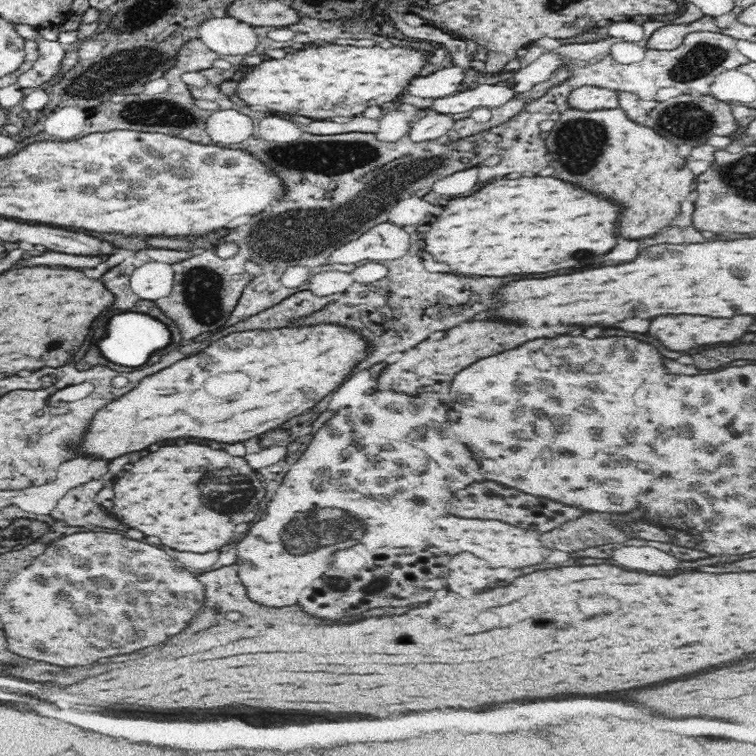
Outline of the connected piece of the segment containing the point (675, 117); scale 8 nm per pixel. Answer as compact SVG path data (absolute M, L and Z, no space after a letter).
M682 93L679 96L670 98L669 100L659 102L657 106L647 112L648 120L646 120L646 126L654 128L655 132L658 132L660 136L664 136L667 140L680 146L682 144L690 144L693 147L699 146L707 142L710 136L731 136L736 132L741 131L741 125L732 117L732 111L730 110L730 104L710 95L693 96L688 93Z

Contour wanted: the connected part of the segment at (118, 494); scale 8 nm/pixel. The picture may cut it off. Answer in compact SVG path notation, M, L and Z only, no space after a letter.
M184 444L162 446L126 470L114 486L112 514L122 518L122 522L130 528L144 532L146 536L158 536L160 542L170 548L204 554L220 550L230 540L236 540L240 524L256 520L256 516L265 511L266 504L271 503L268 500L272 501L272 496L268 496L264 476L254 472L244 458L230 456L224 450L214 450L202 444Z

